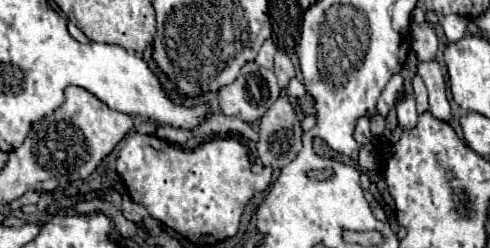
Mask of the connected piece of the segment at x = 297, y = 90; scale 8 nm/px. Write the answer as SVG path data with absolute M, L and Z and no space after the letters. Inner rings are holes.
M291 79L291 81L287 83L287 87L285 87L285 93L287 93L287 97L289 97L291 101L295 101L297 97L303 97L303 95L305 95L305 87L303 87L297 79Z

